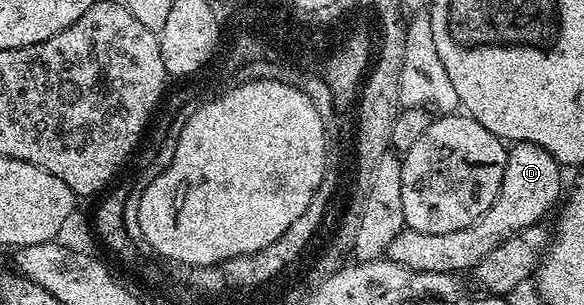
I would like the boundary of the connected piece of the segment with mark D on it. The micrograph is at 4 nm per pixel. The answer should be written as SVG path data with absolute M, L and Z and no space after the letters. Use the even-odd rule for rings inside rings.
M528 142L514 143L507 152L505 172L495 203L480 216L478 222L466 226L464 230L440 234L404 228L400 234L393 236L393 244L389 244L386 257L417 272L458 275L459 270L474 271L476 264L485 260L485 256L489 256L493 248L505 244L505 240L519 237L520 232L525 228L540 225L544 221L543 217L551 209L552 211L556 209L564 193L562 173L564 174L564 171L559 161L549 152L545 152L545 148ZM555 201L557 201L556 206Z

